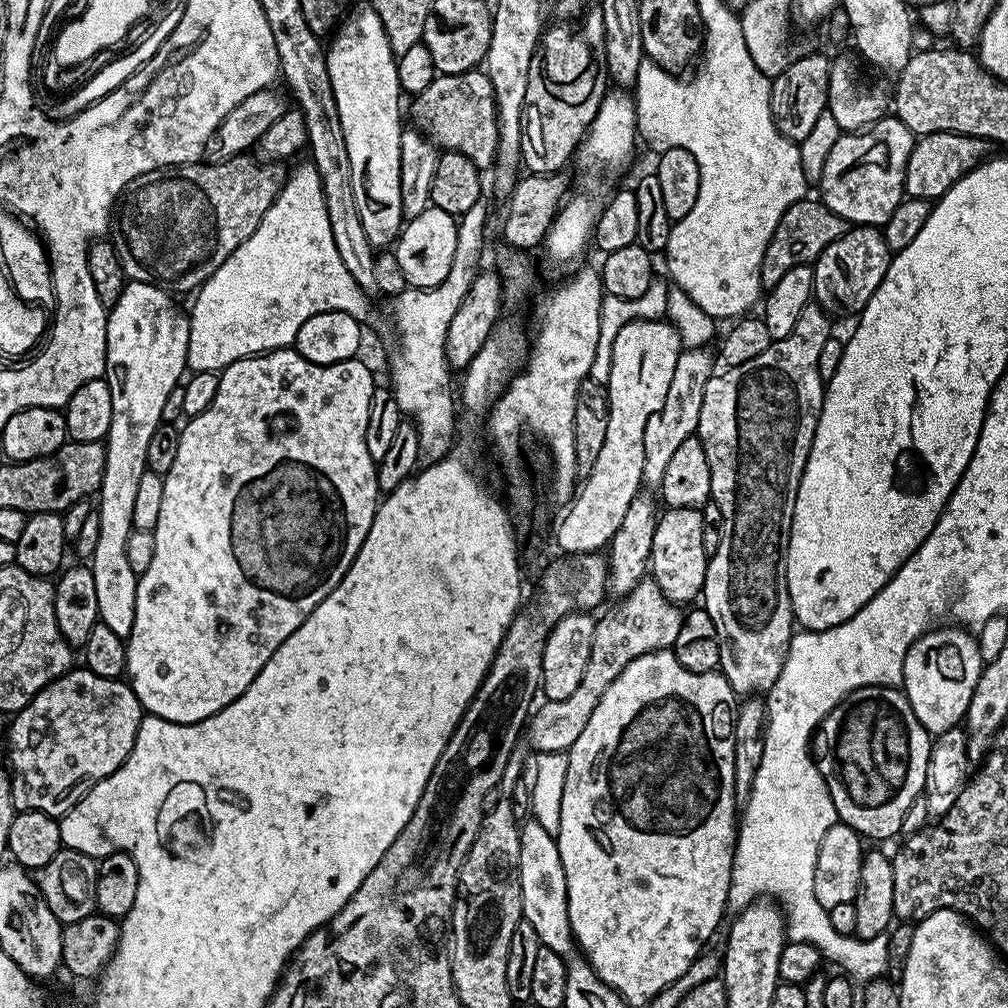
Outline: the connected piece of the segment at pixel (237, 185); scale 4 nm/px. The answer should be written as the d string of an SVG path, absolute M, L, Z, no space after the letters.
M251 155L217 159L216 164L193 162L173 164L170 168L150 170L130 182L116 201L110 239L122 262L122 270L129 281L146 282L164 289L169 294L192 292L212 275L223 269L226 258L234 254L242 242L260 228L262 218L270 206L277 203L280 187L285 187L286 172L276 162L251 160Z

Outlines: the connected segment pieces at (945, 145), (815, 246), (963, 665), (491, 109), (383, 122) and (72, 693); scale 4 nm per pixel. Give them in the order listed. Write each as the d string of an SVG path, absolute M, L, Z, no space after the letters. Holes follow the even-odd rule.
M931 133L921 136L913 143L910 162L906 162L904 191L911 199L935 202L961 180L970 170L983 164L989 155L989 141L962 133ZM988 152L988 153L987 153Z
M805 198L794 202L786 214L782 214L782 222L774 230L770 242L766 246L766 254L762 254L762 270L760 271L761 289L767 290L778 286L778 281L786 274L786 270L794 270L799 264L811 265L846 231L846 221L834 214L819 199Z
M936 626L919 636L910 646L904 663L902 691L910 706L922 722L922 726L933 737L957 727L967 717L970 698L978 678L982 661L976 636L967 627Z
M483 70L449 76L437 74L430 86L419 92L411 103L415 127L433 144L449 152L466 154L466 158L481 170L495 165L498 150L496 95L494 86L490 86L490 78Z
M364 6L355 12L349 11L345 15L342 23L339 25L338 33L340 37L326 48L326 66L330 74L330 86L334 90L334 102L338 106L338 122L342 122L342 138L346 138L346 154L350 154L350 182L354 182L354 202L358 202L358 218L362 218L362 230L366 230L366 238L374 250L388 250L396 243L397 236L400 235L400 229L404 227L404 211L402 210L402 123L400 124L400 83L398 82L398 59L393 52L390 42L386 38L386 30L382 26L382 18L378 18L378 10L370 6Z
M86 666L73 667L47 684L21 712L11 717L12 725L8 728L6 764L12 774L12 797L17 813L40 811L55 818L67 816L91 788L98 786L102 778L110 778L126 762L145 715L131 684L120 678L102 678Z

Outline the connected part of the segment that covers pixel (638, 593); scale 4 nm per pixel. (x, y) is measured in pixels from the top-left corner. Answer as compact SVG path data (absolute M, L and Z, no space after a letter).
M640 580L618 604L617 608L610 609L604 617L596 620L590 662L586 662L586 674L582 674L578 690L574 690L570 698L544 700L541 708L537 707L529 715L526 740L537 753L567 752L574 746L574 742L578 742L578 734L586 730L586 722L590 722L590 714L594 714L594 706L598 706L610 682L614 682L614 678L618 678L618 674L622 674L622 670L626 670L634 658L642 658L642 654L651 652L662 652L675 645L678 630L682 630L684 612L665 598L655 580Z

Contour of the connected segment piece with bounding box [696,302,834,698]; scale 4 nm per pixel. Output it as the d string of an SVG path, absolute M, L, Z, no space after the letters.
M810 302L806 306L802 306L802 314L798 314L798 322L794 322L794 330L790 330L790 334L786 334L786 338L773 340L772 345L766 350L762 350L762 354L758 354L758 358L754 358L752 362L742 362L733 368L725 367L721 376L720 373L712 375L710 382L706 382L706 398L702 398L702 414L698 418L696 435L700 437L702 446L706 450L706 462L710 462L710 490L712 491L710 500L711 503L718 506L718 510L722 510L722 526L724 527L718 550L708 562L702 593L702 607L708 611L710 618L714 618L714 626L718 630L720 668L730 682L733 692L740 698L767 693L768 689L774 686L778 674L782 674L782 666L788 653L788 644L794 635L792 603L786 582L786 558L788 557L790 526L794 514L794 498L798 494L798 486L804 473L806 458L810 454L810 446L814 442L818 418L824 405L826 381L818 374L818 354L822 354L822 346L826 346L826 342L833 339L834 336L832 324L828 320L831 320L829 313L825 312L819 304Z

